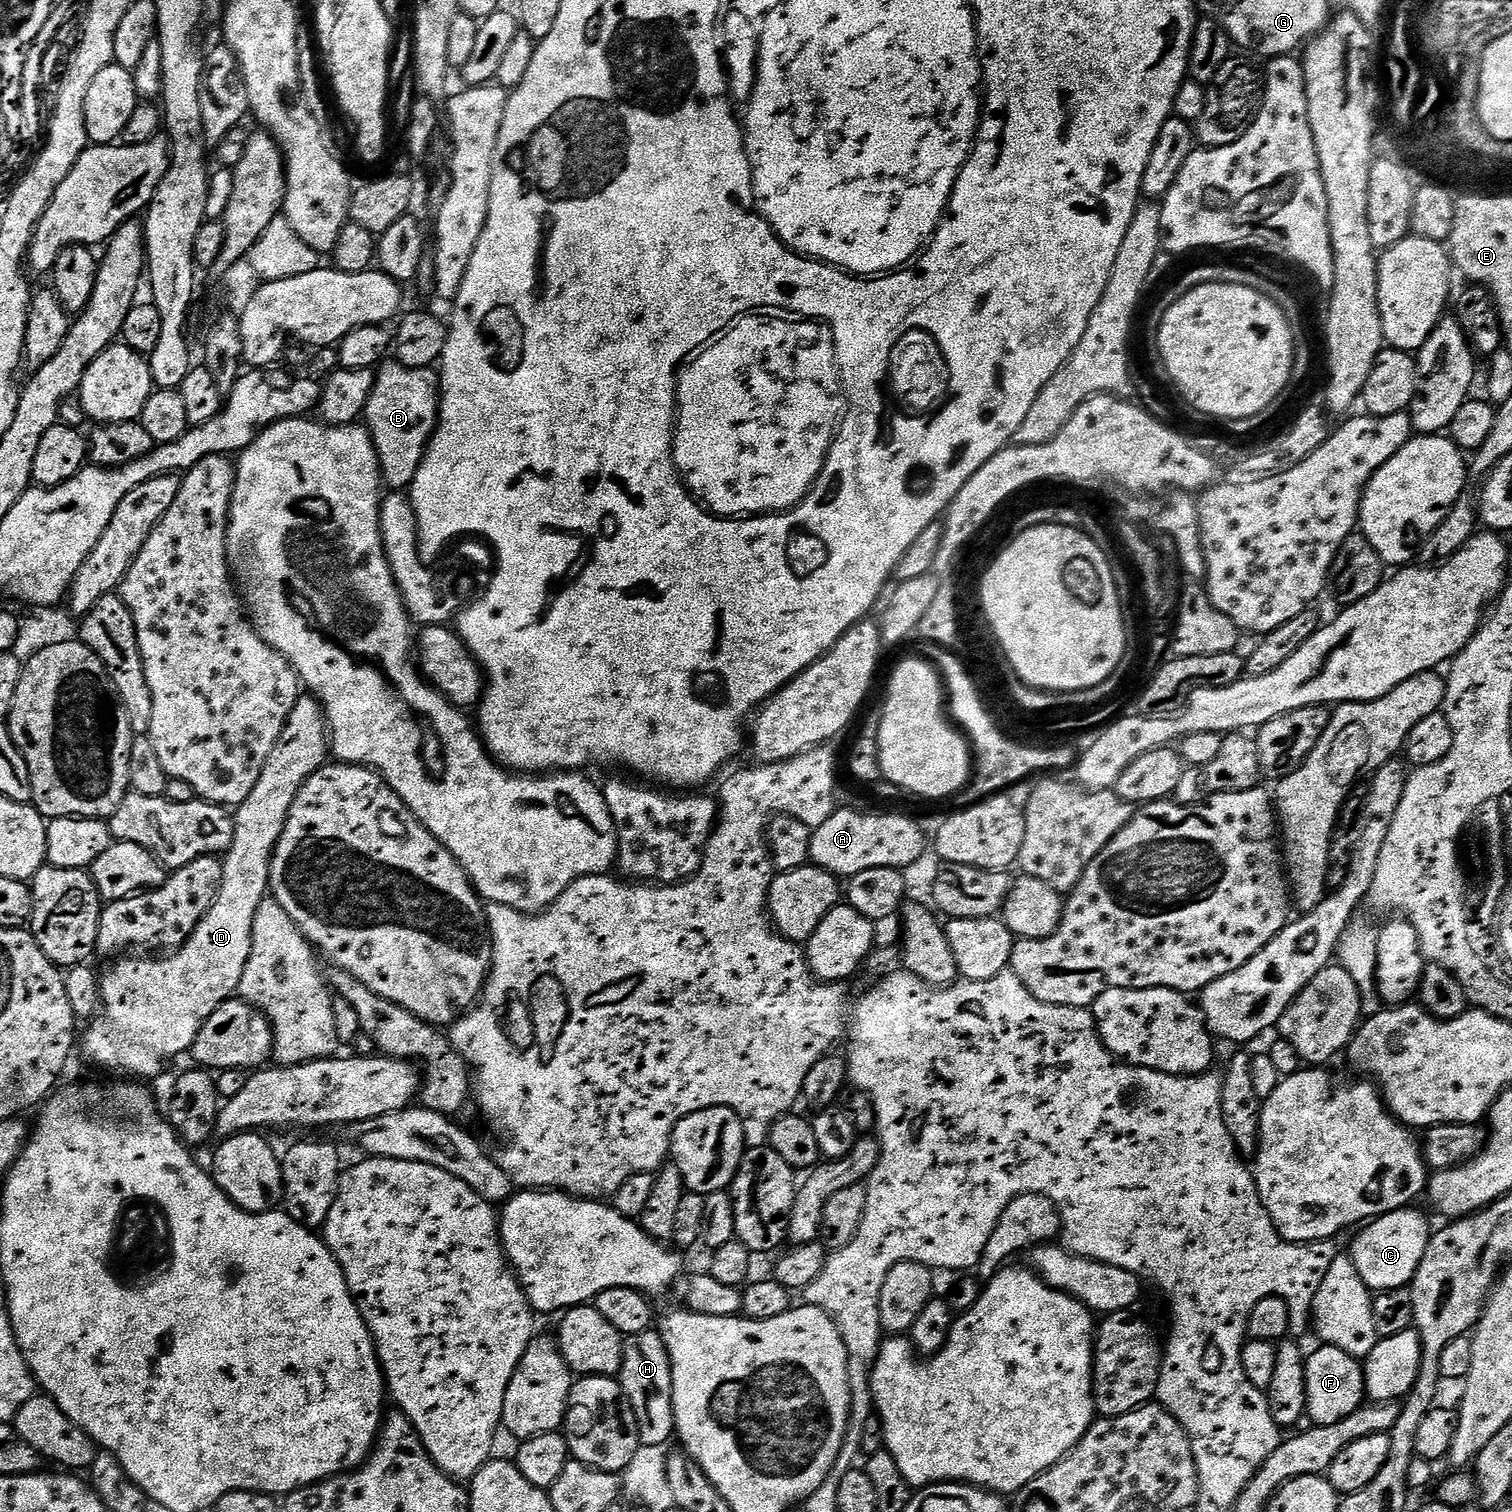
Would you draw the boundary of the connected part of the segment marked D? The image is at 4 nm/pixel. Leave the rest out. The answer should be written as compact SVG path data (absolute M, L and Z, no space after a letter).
M302 694L298 702L294 702L294 710L290 710L290 718L286 718L286 726L274 742L274 750L270 750L270 758L266 758L266 766L262 766L262 774L258 774L258 782L254 782L254 790L246 797L246 802L235 805L232 821L234 822L234 838L227 852L223 853L222 882L210 910L198 922L194 934L171 954L132 954L127 958L115 961L113 968L108 968L100 976L100 1002L102 1015L87 1025L88 1033L83 1033L82 1048L84 1056L92 1064L105 1064L108 1068L117 1068L120 1072L129 1072L129 1077L139 1078L148 1082L164 1068L167 1060L180 1056L191 1049L198 1038L202 1026L218 1010L222 1004L233 999L240 987L240 979L246 970L246 962L252 957L252 931L254 930L254 914L258 914L258 906L269 895L270 866L272 855L278 846L278 838L282 838L282 830L286 826L286 818L290 814L290 806L294 806L294 798L298 798L298 790L330 760L330 729L324 719L324 707L311 694Z

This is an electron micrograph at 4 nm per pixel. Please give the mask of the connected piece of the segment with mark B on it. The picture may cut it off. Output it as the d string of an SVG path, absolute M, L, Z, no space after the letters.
M388 358L375 369L375 374L374 390L370 390L370 402L366 402L362 420L376 447L383 483L389 489L404 490L411 485L412 479L418 474L428 443L436 432L436 423L440 421L440 373L432 366L407 368L395 358Z

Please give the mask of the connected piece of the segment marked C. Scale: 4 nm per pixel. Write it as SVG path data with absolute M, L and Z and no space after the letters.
M1416 1206L1399 1208L1377 1216L1376 1219L1367 1221L1355 1233L1357 1236L1353 1238L1350 1249L1352 1264L1358 1270L1362 1282L1366 1282L1373 1293L1407 1288L1422 1262L1422 1254L1426 1254L1426 1246L1433 1231L1433 1225L1428 1225L1427 1218Z

